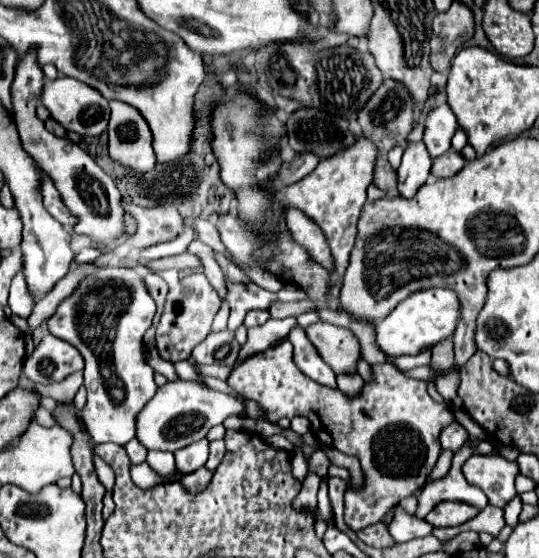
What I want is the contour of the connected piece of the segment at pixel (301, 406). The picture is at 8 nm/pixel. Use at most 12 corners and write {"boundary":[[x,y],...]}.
{"boundary":[[288,339],[228,377],[266,417],[308,417],[360,459],[360,531],[420,489],[452,409],[390,363],[350,399],[304,377]]}

